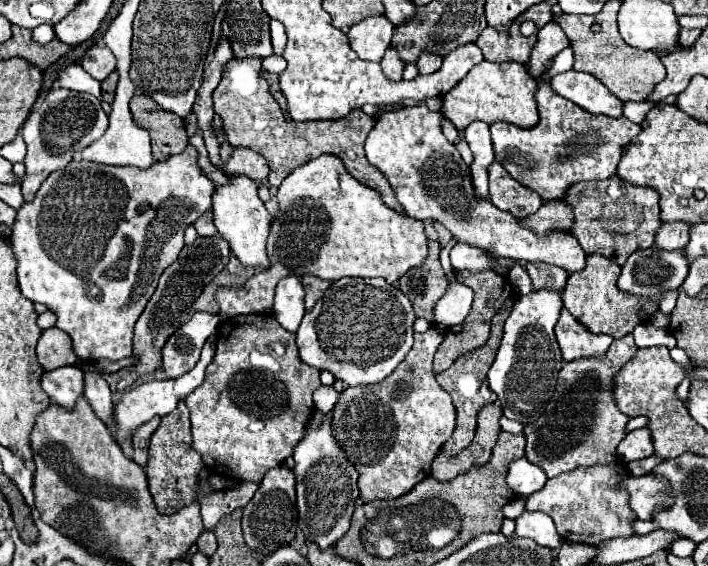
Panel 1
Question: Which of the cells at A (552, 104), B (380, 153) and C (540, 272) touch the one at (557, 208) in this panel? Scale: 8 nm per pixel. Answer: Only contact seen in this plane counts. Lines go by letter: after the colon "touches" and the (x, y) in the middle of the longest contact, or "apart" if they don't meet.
A: touches (552, 199)
B: touches (537, 233)
C: apart

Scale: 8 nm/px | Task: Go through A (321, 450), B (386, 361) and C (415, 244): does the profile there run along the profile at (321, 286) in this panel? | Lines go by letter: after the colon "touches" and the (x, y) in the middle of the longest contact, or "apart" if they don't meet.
A: apart
B: touches (319, 299)
C: touches (316, 276)

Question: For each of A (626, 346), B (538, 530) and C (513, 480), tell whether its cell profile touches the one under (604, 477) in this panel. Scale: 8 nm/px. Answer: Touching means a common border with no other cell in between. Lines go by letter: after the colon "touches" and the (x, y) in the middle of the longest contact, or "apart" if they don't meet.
A: touches (584, 466)
B: touches (549, 517)
C: touches (537, 490)

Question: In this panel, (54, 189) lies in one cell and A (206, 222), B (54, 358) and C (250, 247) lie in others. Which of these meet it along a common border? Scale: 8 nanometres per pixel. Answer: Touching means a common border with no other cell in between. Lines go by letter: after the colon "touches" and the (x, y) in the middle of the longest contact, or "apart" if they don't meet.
A: touches (201, 215)
B: touches (70, 340)
C: touches (211, 198)

